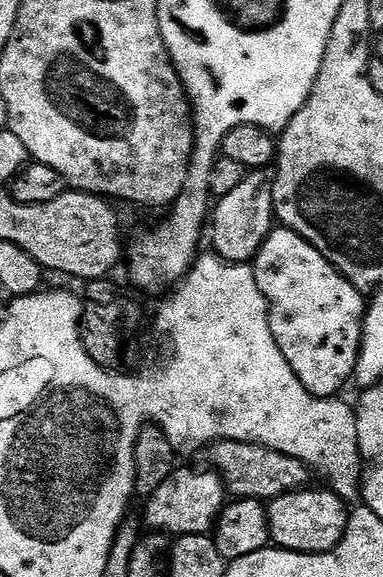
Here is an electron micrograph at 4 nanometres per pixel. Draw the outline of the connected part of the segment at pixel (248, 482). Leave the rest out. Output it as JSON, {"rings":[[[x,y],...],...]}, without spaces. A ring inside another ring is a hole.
{"rings":[[[217,440],[207,449],[208,460],[217,476],[224,481],[227,491],[233,497],[242,500],[259,500],[271,502],[282,494],[302,492],[314,480],[310,471],[298,458],[290,458],[290,454],[282,454],[278,450],[270,450],[270,446],[247,444],[233,440]]]}

